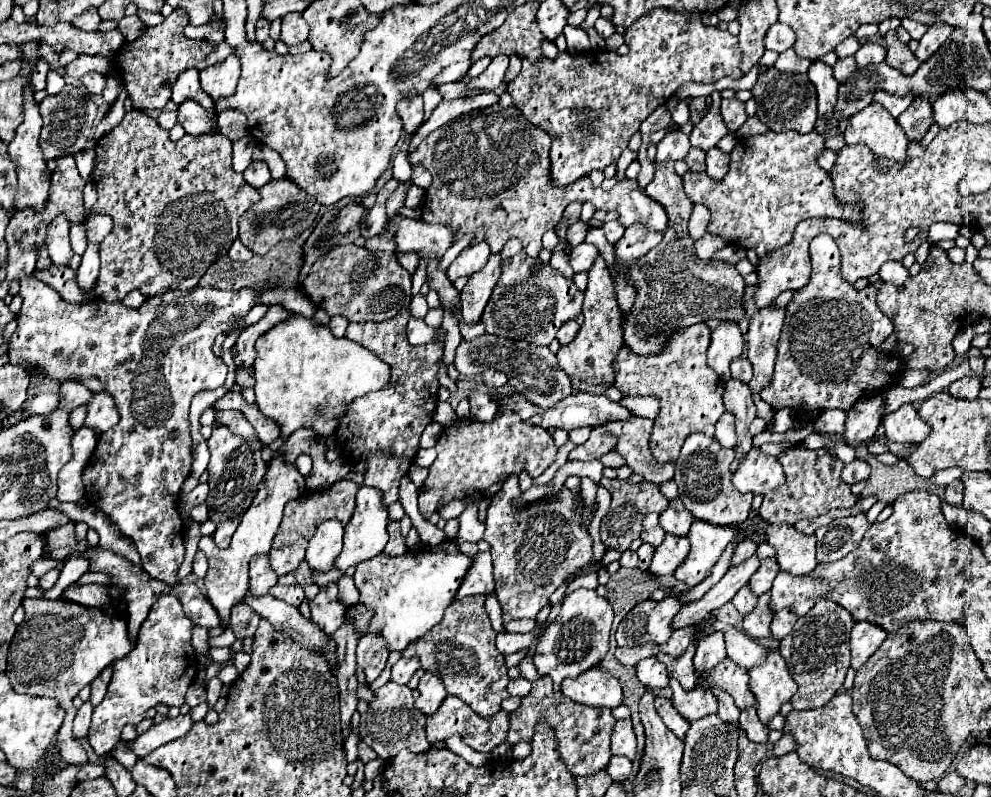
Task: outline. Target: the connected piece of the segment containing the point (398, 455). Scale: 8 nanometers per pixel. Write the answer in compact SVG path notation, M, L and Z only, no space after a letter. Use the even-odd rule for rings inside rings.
M409 313L395 315L383 323L349 323L345 337L373 351L381 361L391 365L391 381L387 387L366 394L353 401L343 413L335 433L337 447L345 449L347 461L365 461L367 473L365 483L377 487L383 493L385 505L391 505L399 497L399 479L407 473L419 449L419 437L425 425L433 419L437 407L437 361L443 351L439 343L411 345L405 337ZM355 417L361 423L355 423ZM379 419L379 423L375 423Z

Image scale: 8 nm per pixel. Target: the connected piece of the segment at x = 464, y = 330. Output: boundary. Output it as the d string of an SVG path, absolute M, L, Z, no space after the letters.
M459 317L459 327L461 327L461 335L463 335L465 341L471 341L471 339L475 339L475 337L485 333L485 325L483 323L479 323L479 325L465 325L461 317Z

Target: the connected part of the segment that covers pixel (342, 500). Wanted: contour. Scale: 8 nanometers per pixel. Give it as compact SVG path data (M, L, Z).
M341 479L323 491L305 491L301 497L291 499L285 505L283 521L279 525L277 535L273 537L273 547L269 551L269 563L271 563L273 571L277 575L287 575L301 565L301 561L305 557L305 543L311 539L311 535L319 527L319 523L323 523L327 519L337 519L343 525L347 525L355 511L355 495L357 495L357 483Z

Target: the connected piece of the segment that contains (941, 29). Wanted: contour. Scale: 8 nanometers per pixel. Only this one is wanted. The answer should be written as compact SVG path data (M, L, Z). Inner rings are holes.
M933 23L927 27L925 35L919 39L919 47L915 51L917 59L923 63L925 59L929 59L929 55L933 55L941 45L943 41L951 35L953 27L947 25L947 23Z

